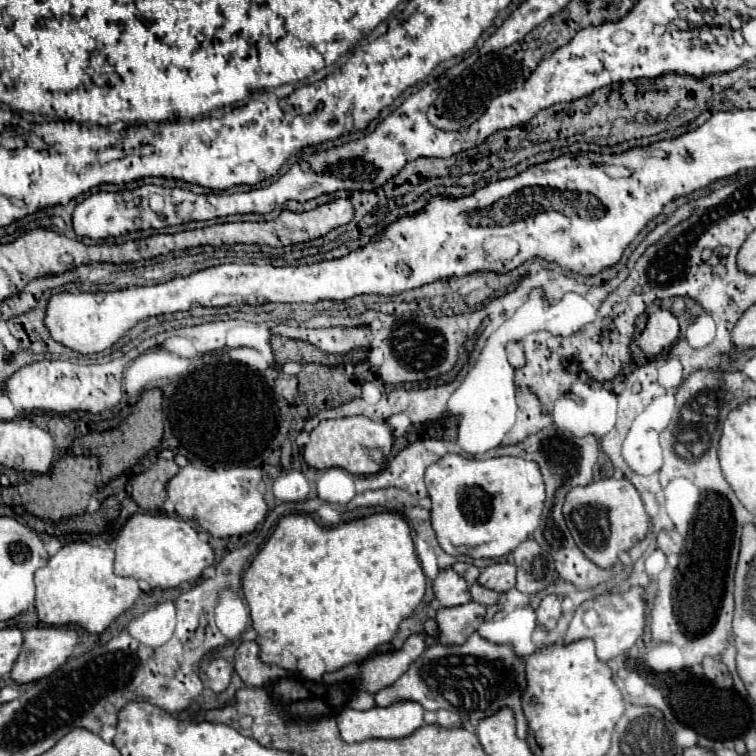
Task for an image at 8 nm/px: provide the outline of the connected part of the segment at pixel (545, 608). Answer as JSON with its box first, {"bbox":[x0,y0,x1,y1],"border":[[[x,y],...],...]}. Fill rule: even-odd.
{"bbox":[537,594,563,630],"border":[[[547,594],[547,596],[541,600],[539,608],[537,608],[537,624],[543,626],[545,630],[553,630],[555,624],[557,624],[557,620],[559,620],[559,616],[561,616],[561,612],[563,612],[561,596],[557,596],[557,594]]]}

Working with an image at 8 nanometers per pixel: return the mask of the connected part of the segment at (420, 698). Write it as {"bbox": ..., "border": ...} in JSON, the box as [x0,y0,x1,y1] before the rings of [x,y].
{"bbox":[373,632,527,736],"border":[[[473,632],[465,644],[435,644],[429,646],[399,680],[373,698],[377,706],[389,706],[397,700],[415,700],[425,710],[453,710],[459,716],[479,722],[507,706],[517,716],[517,736],[527,736],[527,720],[521,710],[521,692],[525,688],[525,666],[509,646],[493,644]]]}

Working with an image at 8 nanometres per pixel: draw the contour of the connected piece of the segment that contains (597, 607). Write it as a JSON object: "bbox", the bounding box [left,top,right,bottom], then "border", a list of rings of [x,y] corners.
{"bbox":[565,586,645,660],"border":[[[633,586],[623,594],[601,594],[587,602],[583,602],[567,628],[565,642],[581,640],[581,638],[593,638],[597,646],[597,656],[601,660],[615,658],[623,652],[627,652],[645,632],[645,600],[643,600],[645,588]]]}

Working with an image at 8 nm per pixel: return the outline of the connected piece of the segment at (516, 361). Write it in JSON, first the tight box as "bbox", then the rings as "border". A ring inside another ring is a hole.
{"bbox":[505,342,525,368],"border":[[[509,342],[505,350],[507,350],[507,360],[513,368],[521,368],[525,364],[525,354],[523,354],[521,342]]]}

